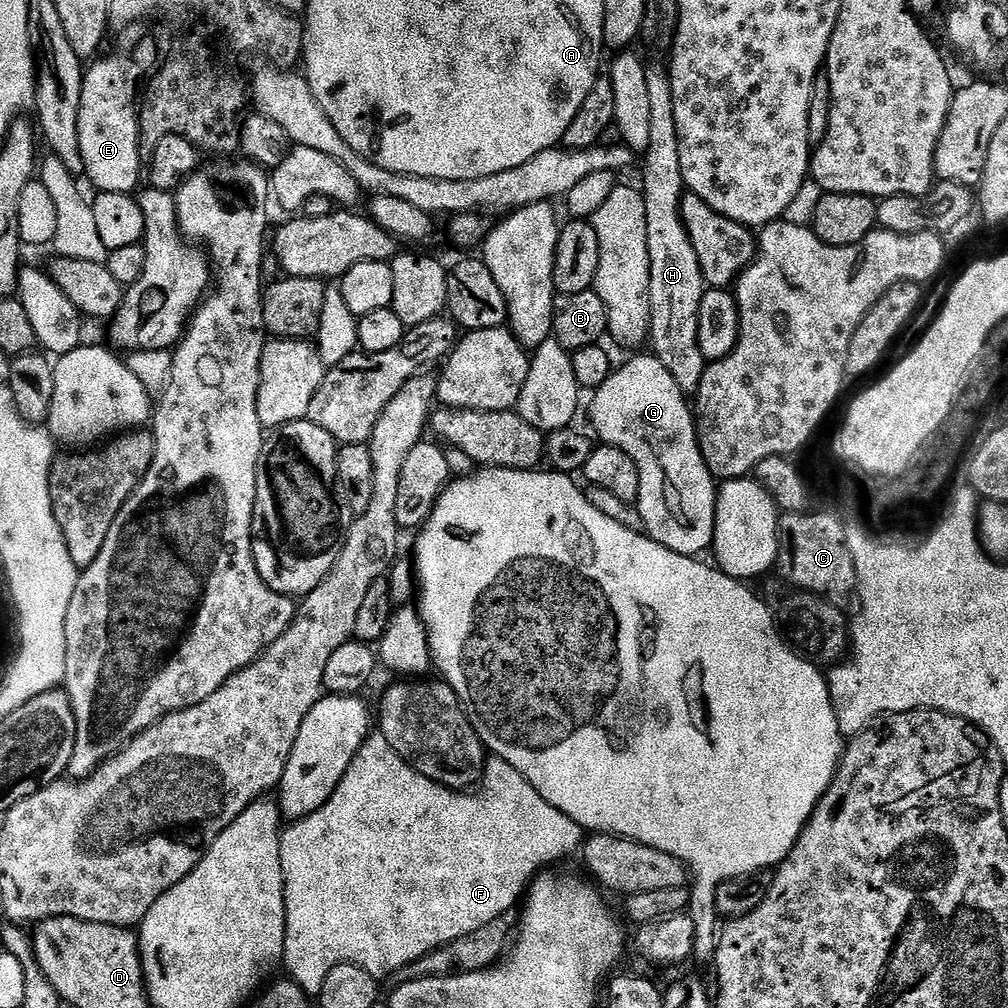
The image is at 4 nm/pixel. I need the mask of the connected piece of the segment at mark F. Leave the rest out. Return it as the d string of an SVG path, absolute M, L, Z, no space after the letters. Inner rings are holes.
M379 730L373 731L366 739L358 754L350 762L342 782L330 794L326 806L314 810L301 820L293 820L280 833L280 861L282 862L282 878L284 879L284 901L286 902L286 942L284 943L283 971L298 985L303 992L317 994L322 990L322 984L327 974L334 966L342 963L352 963L361 967L377 978L395 977L398 970L418 962L420 958L454 942L458 938L466 938L466 934L474 934L474 930L482 930L486 922L494 922L502 914L513 911L518 901L527 893L529 884L541 870L549 866L556 866L559 860L572 856L581 851L586 839L583 828L574 822L562 810L550 806L530 782L510 762L502 758L489 755L486 760L486 785L479 790L457 790L447 788L414 770L386 742L386 738Z

